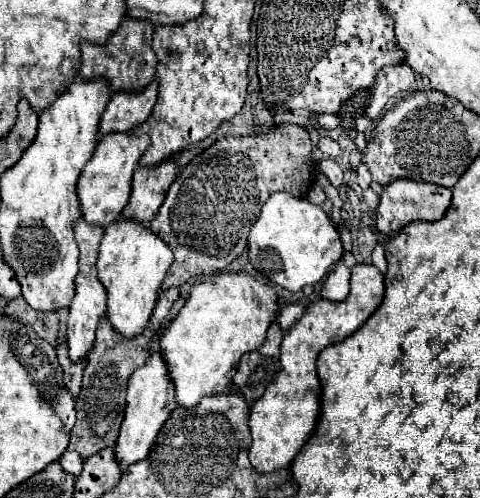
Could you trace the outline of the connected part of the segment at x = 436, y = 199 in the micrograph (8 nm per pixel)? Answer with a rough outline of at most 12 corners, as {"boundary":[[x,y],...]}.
{"boundary":[[411,179],[383,187],[375,225],[393,237],[439,221],[451,189]]}

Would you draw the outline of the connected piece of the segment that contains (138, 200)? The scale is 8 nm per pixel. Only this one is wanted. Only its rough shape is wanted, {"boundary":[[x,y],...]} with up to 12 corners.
{"boundary":[[177,165],[137,167],[121,217],[147,225],[159,211]]}

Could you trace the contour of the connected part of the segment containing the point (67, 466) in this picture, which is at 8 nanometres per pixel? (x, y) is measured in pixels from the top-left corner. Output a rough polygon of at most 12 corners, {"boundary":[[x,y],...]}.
{"boundary":[[65,451],[59,457],[63,471],[77,477],[83,459],[77,451]]}

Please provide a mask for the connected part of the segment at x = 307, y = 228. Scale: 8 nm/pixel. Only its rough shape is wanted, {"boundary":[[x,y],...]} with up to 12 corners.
{"boundary":[[275,193],[249,235],[257,271],[287,291],[325,279],[343,245],[331,217]]}

